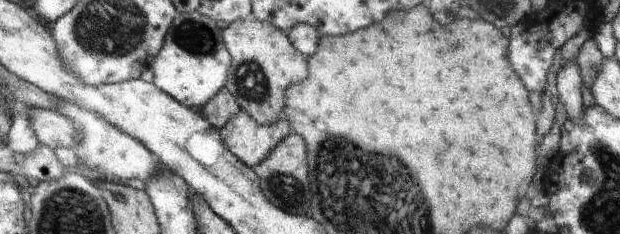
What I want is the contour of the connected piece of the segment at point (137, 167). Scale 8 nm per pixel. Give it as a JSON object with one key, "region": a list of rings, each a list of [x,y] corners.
{"region":[[[60,99],[62,102],[58,104],[58,111],[74,120],[81,131],[81,139],[77,141],[75,151],[77,156],[83,158],[88,165],[95,165],[106,171],[108,175],[115,175],[122,179],[138,178],[144,182],[162,171],[164,165],[145,143],[122,131],[118,126],[112,125],[109,121],[104,121],[104,118],[97,113],[88,111],[80,104]]]}

